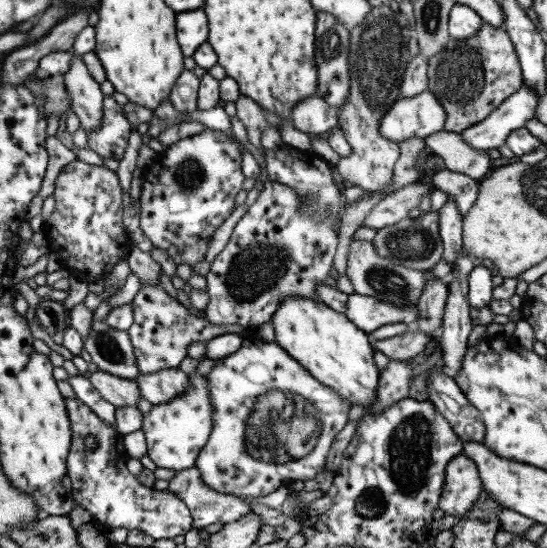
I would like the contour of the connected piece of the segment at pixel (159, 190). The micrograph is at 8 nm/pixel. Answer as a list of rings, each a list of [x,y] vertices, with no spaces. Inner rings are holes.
[[[206,129],[202,134],[172,144],[161,154],[160,160],[145,170],[138,204],[139,228],[152,241],[154,248],[165,250],[176,264],[194,267],[196,262],[204,260],[212,235],[233,212],[236,194],[242,189],[245,179],[241,169],[242,150],[246,150],[245,146],[235,137]]]

